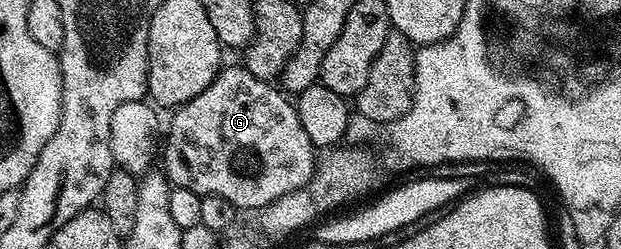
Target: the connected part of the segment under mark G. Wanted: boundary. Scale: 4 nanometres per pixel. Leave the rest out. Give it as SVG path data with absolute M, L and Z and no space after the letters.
M245 66L227 67L220 67L215 81L197 98L174 109L167 145L161 148L161 168L174 187L193 190L199 196L221 194L221 198L233 202L236 210L258 210L311 181L316 175L317 149L309 134L305 134L294 103L274 83L249 74Z

